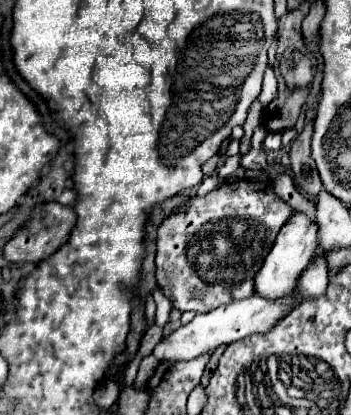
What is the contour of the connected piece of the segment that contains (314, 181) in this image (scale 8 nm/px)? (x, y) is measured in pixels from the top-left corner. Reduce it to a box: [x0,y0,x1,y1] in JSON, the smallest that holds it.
[290,125,322,197]

